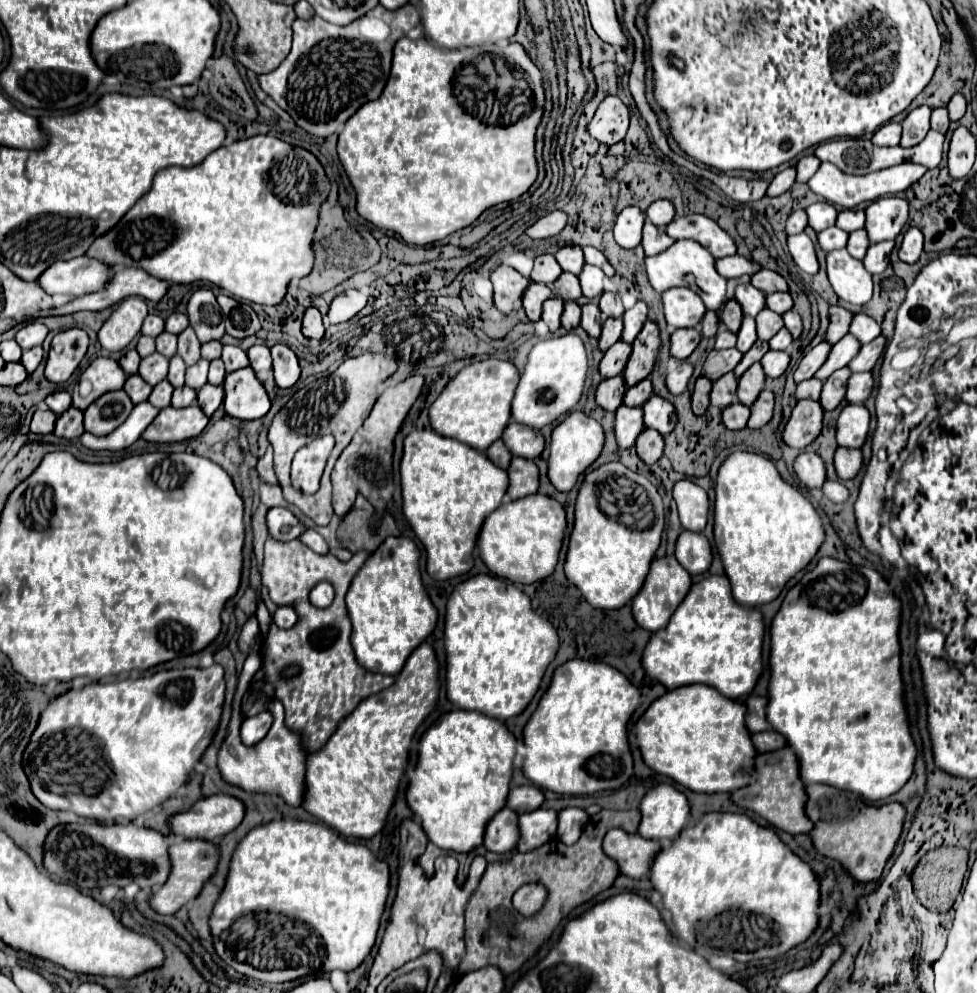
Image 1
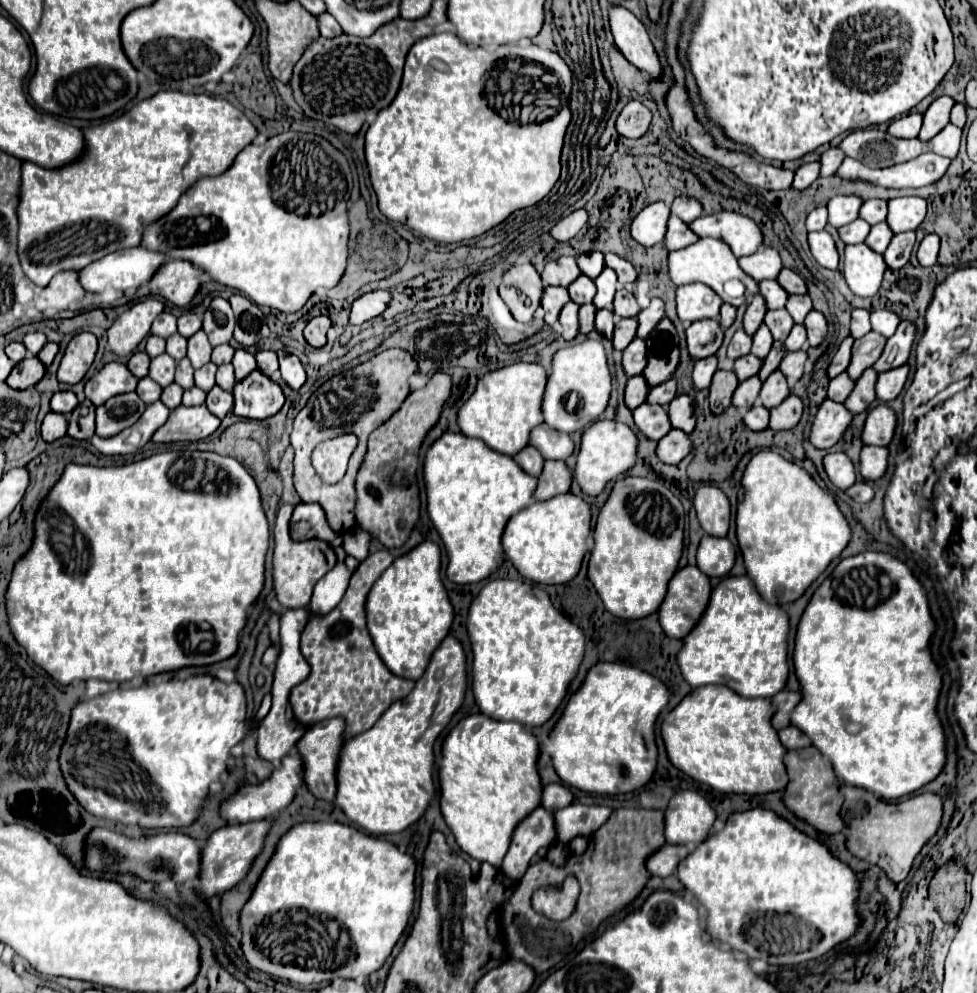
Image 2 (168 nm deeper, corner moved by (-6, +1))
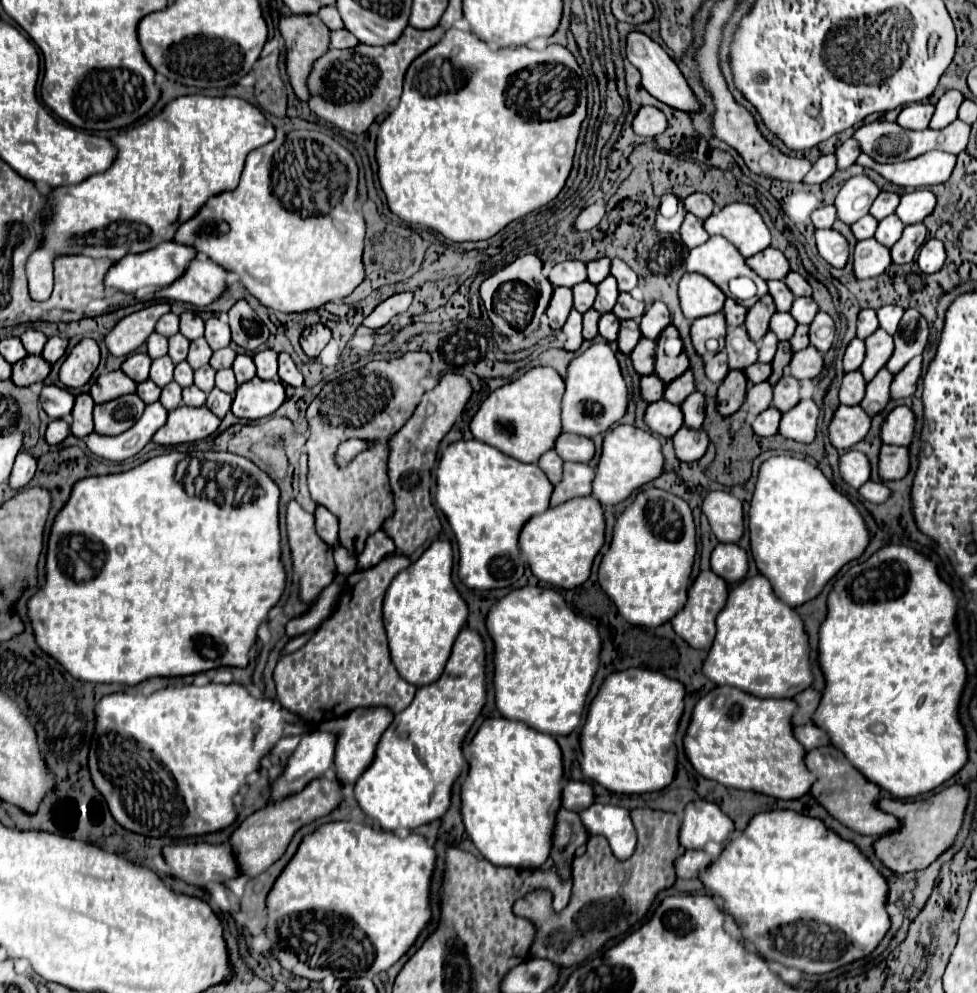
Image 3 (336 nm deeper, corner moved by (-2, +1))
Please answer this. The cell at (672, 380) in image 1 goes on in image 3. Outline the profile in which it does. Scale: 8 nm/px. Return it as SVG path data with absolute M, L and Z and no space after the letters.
M724 350L718 352L716 356L706 356L704 366L706 366L706 376L716 384L720 384L726 378L728 370L730 370L728 368L728 356L726 356Z

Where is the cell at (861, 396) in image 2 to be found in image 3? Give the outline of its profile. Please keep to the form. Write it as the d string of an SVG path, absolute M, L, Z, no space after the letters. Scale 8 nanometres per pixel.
M882 368L876 378L872 382L868 382L868 394L862 400L862 408L864 412L868 412L868 416L876 416L880 414L888 402L890 402L890 384L894 380L894 374L888 372L886 368Z

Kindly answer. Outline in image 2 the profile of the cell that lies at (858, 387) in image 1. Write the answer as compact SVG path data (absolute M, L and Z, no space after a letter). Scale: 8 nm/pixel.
M900 366L900 368L892 368L888 372L880 372L878 380L876 380L876 388L874 388L876 398L884 400L884 402L894 400L906 382L906 376L908 376L908 366Z

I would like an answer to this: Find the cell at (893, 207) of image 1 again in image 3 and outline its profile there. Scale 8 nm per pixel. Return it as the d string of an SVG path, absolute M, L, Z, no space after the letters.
M914 190L902 196L900 206L896 208L896 214L904 224L916 224L922 222L928 214L932 214L936 206L936 196L930 190Z

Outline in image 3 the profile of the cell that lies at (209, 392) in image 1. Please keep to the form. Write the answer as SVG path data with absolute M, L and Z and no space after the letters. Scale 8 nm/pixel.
M214 388L214 390L208 394L206 406L208 406L218 418L224 418L224 414L226 414L226 412L230 410L230 406L232 406L232 398L230 398L230 394L224 394L222 390Z

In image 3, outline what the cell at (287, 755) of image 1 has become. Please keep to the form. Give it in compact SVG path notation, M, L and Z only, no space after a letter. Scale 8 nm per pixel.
M372 706L372 708L356 708L352 710L348 716L330 720L320 724L320 730L328 730L328 732L336 732L338 734L338 746L336 746L336 760L334 760L334 768L336 768L336 776L344 786L354 786L358 776L364 774L364 770L372 764L372 756L376 754L376 746L382 738L382 734L388 730L388 726L394 720L394 712L390 712L384 706Z

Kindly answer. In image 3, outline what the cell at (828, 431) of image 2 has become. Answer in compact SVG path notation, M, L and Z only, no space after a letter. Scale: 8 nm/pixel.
M840 406L830 424L830 440L836 448L848 450L862 442L870 430L870 416L860 406Z

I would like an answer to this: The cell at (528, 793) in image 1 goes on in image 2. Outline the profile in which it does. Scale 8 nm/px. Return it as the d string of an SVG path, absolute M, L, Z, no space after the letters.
M548 784L542 792L540 806L546 808L548 812L556 812L572 802L572 794L564 784Z

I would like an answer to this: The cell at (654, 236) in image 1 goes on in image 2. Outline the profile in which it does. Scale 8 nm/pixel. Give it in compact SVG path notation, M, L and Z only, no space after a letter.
M676 216L668 218L668 228L666 228L666 236L664 236L664 246L666 250L680 250L684 246L690 246L698 240L698 236L686 228L686 224L682 220L678 220Z

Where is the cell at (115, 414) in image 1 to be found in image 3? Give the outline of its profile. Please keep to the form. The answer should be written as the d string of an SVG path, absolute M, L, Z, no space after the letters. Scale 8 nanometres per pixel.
M126 394L106 404L98 404L94 406L94 430L106 436L122 434L140 420L144 408L146 404L136 394Z

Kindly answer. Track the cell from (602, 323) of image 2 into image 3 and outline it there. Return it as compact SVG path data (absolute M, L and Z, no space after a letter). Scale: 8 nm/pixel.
M612 312L602 314L602 318L600 318L600 336L604 336L608 342L614 342L618 338L618 328L620 328L620 320Z

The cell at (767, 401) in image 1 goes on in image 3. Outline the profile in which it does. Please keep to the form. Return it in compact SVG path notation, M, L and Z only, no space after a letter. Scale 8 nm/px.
M800 400L796 408L782 414L780 434L784 438L810 444L816 438L818 416L820 416L820 408L814 404L814 400Z

